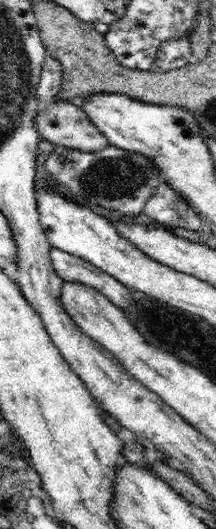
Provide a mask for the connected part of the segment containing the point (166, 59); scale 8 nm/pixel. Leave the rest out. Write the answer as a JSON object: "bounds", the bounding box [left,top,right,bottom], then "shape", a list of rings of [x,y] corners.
{"bounds":[155,33,192,71],"shape":[[[189,33],[183,34],[179,39],[168,39],[163,42],[155,58],[155,66],[160,71],[182,68],[192,59],[192,43]]]}

